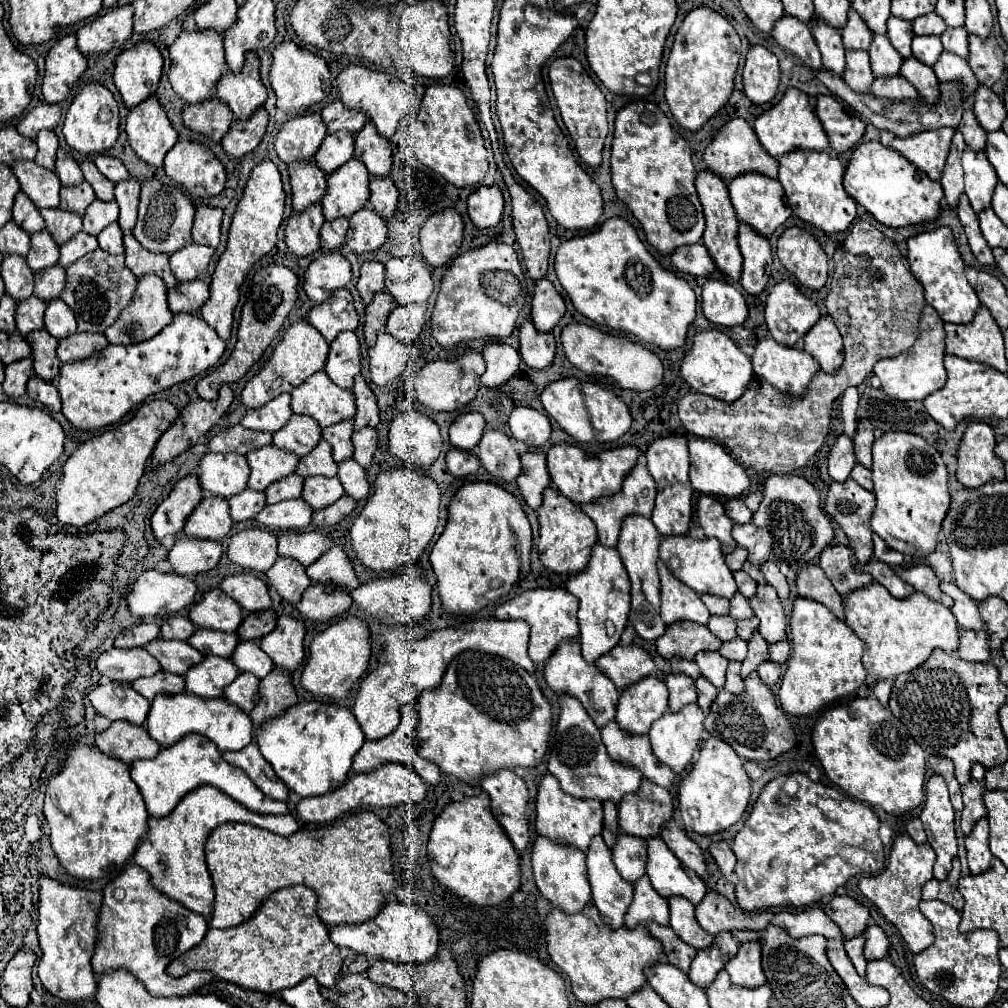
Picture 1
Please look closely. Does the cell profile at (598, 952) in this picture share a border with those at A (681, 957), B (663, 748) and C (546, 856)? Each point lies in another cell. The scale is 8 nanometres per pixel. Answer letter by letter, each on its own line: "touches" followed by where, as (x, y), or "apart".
A: touches (657, 939)
B: apart
C: touches (571, 914)

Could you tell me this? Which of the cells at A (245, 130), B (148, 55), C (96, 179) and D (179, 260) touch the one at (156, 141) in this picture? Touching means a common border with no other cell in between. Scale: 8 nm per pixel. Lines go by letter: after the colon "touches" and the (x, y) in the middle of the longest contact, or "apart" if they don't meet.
A: apart
B: touches (141, 102)
C: apart
D: apart

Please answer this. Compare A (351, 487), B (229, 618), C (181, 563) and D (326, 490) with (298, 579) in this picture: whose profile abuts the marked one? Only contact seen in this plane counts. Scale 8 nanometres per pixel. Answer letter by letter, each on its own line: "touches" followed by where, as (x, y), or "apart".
A: apart
B: apart
C: apart
D: apart

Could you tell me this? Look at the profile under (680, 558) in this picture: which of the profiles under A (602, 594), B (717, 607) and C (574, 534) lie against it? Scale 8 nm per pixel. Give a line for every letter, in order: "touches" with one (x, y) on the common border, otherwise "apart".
A: apart
B: touches (715, 594)
C: apart

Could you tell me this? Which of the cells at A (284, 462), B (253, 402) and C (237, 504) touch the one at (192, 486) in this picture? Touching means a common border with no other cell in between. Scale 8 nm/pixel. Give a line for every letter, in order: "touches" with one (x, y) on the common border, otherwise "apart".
A: apart
B: apart
C: apart

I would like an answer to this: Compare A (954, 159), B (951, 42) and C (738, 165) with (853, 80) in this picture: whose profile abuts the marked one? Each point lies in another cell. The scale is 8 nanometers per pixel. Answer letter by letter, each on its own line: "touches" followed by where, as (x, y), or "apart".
A: apart
B: apart
C: apart

